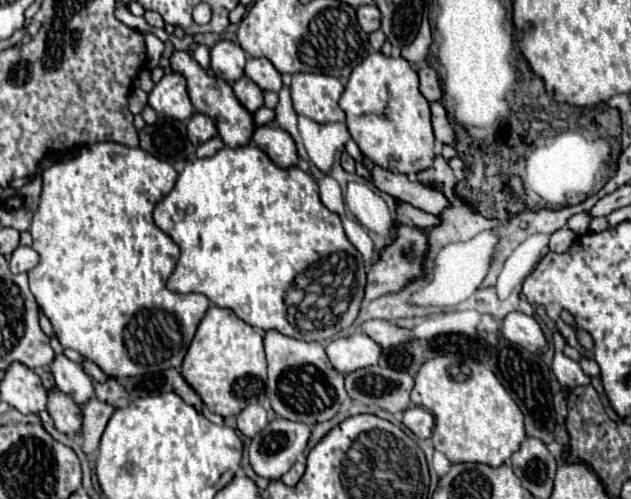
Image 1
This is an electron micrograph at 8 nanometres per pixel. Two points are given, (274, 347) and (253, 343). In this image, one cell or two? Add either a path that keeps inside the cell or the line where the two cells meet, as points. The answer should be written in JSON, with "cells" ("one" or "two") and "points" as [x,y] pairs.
{"cells":"two","points":[[263,332],[262,337],[264,351],[266,354],[268,376],[265,396]]}

